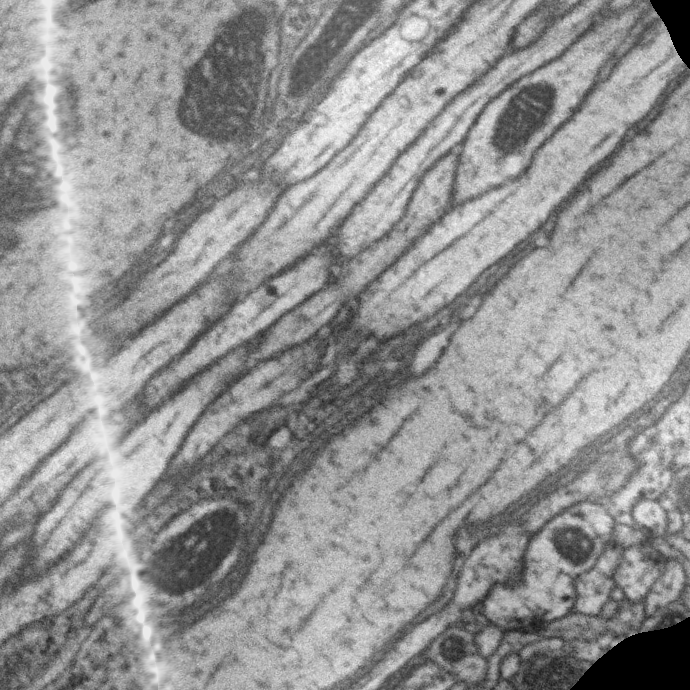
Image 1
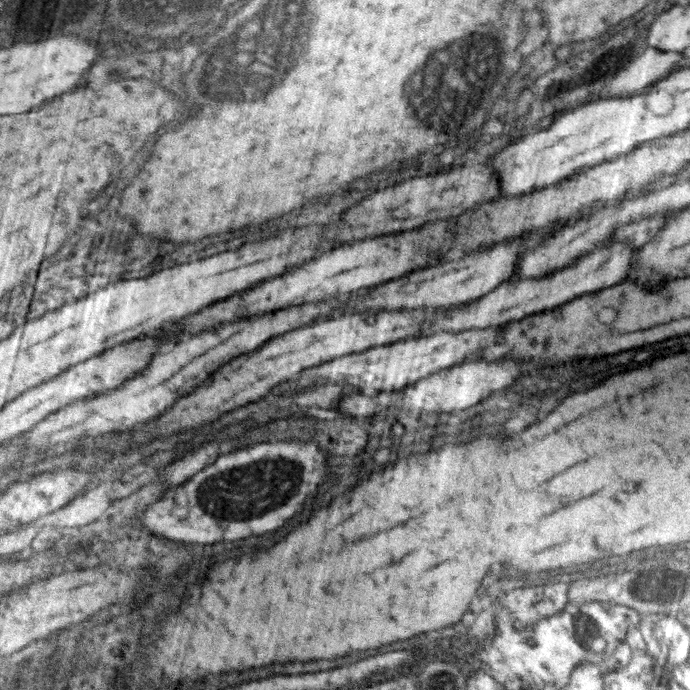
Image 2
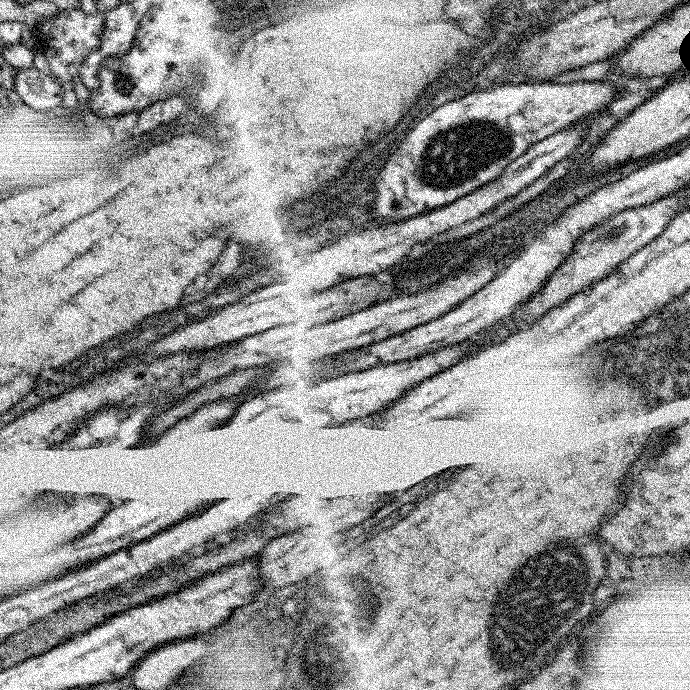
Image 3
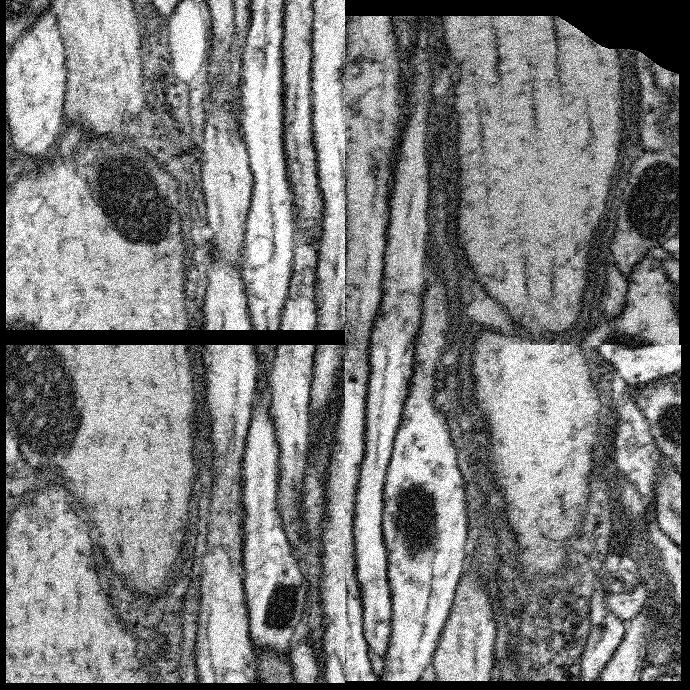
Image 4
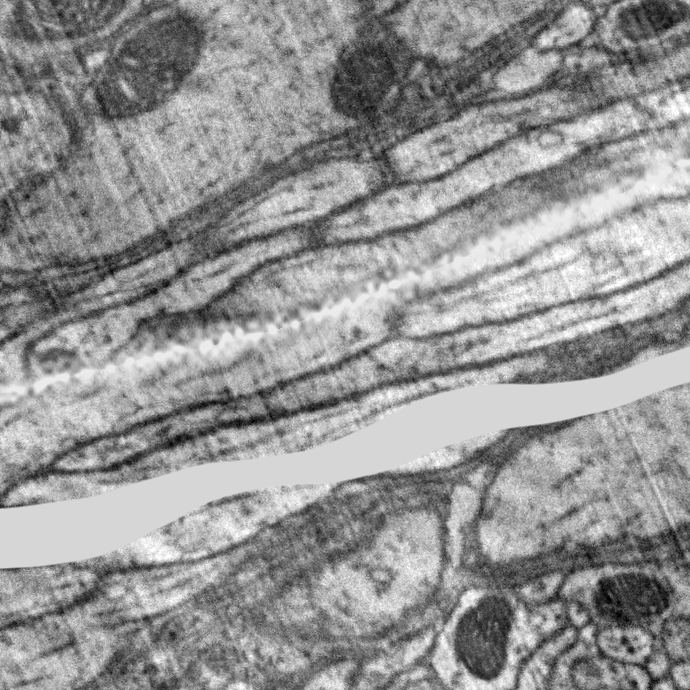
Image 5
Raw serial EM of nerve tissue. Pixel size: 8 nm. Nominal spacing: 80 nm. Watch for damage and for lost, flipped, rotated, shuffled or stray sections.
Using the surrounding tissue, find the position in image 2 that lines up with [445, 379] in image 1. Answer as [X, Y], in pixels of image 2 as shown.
[542, 435]

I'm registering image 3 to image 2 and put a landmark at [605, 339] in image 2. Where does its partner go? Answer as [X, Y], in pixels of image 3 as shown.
[144, 365]

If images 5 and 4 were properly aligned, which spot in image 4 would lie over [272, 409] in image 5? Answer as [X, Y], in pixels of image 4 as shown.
[385, 441]

